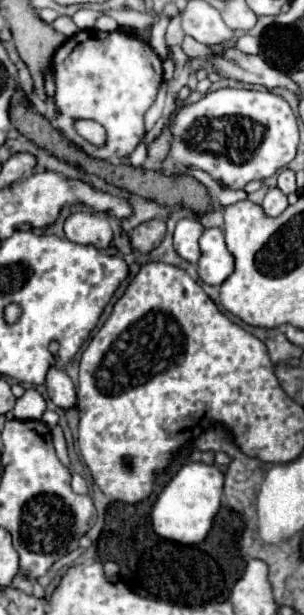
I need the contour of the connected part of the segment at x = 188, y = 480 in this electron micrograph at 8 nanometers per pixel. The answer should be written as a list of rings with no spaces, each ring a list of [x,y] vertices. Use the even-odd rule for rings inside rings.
[[[202,462],[184,464],[172,480],[162,488],[154,506],[152,506],[152,528],[158,536],[166,540],[174,540],[180,544],[198,544],[206,538],[212,528],[212,520],[220,510],[222,500],[222,482],[224,474],[216,466],[208,466]]]

